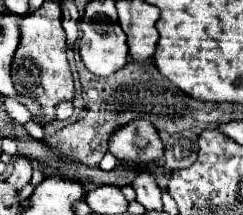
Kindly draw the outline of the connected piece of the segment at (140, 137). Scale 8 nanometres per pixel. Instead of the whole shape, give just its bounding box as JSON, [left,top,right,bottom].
[110,119,164,165]

